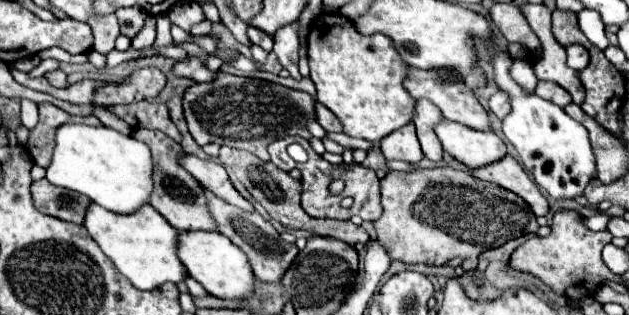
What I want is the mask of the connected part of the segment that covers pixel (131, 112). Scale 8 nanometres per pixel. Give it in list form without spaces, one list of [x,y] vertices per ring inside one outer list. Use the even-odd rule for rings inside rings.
[[[139,101],[133,105],[117,105],[109,107],[117,117],[131,123],[133,129],[145,127],[145,129],[159,129],[165,135],[169,135],[175,141],[181,141],[181,133],[169,119],[169,111],[165,105],[151,103],[151,101]]]

